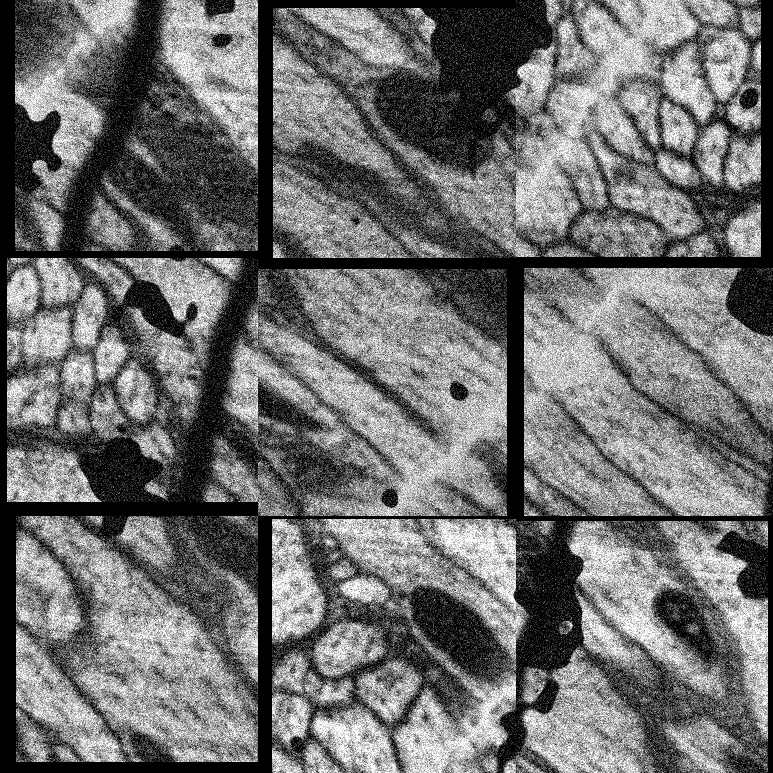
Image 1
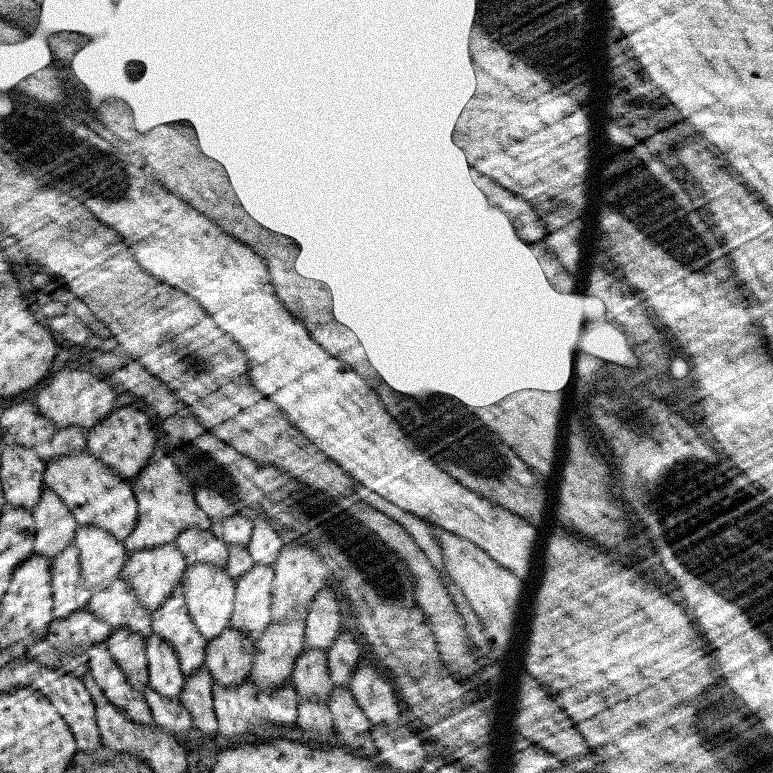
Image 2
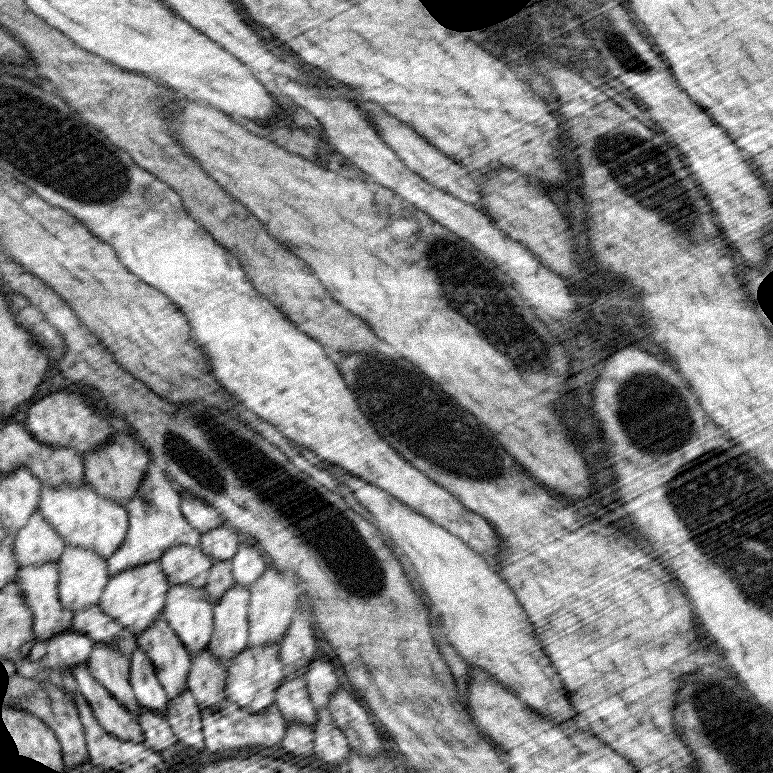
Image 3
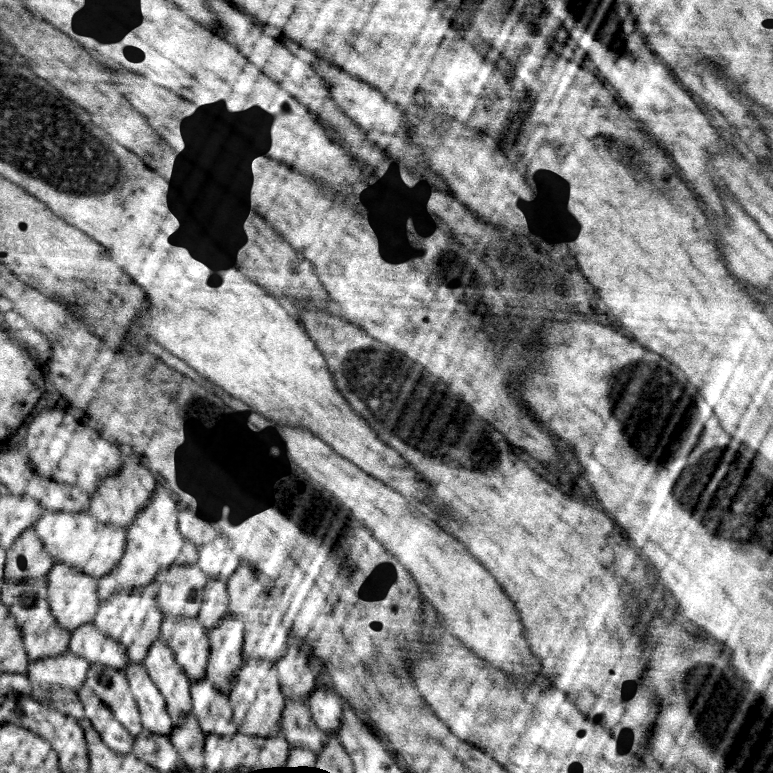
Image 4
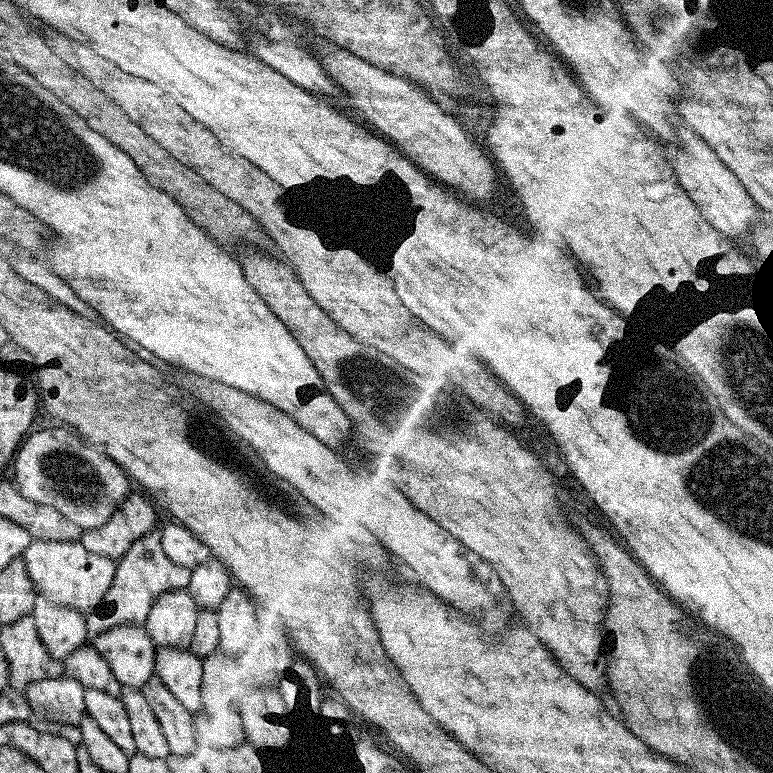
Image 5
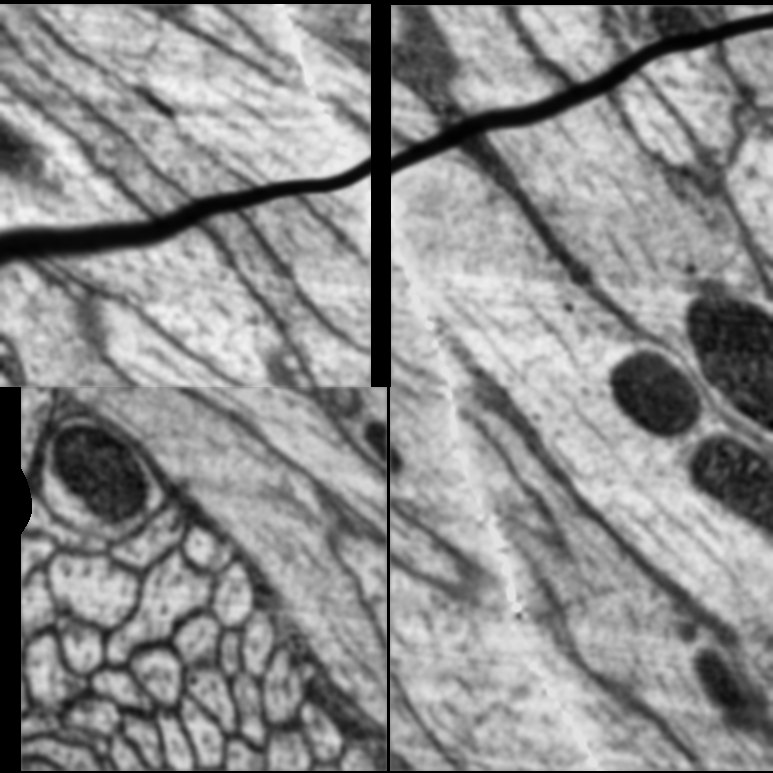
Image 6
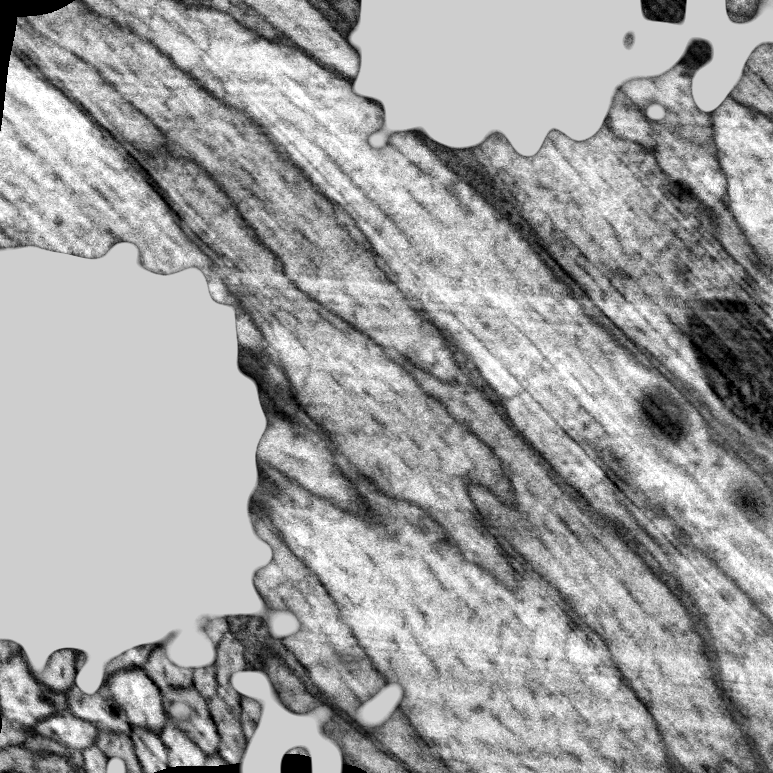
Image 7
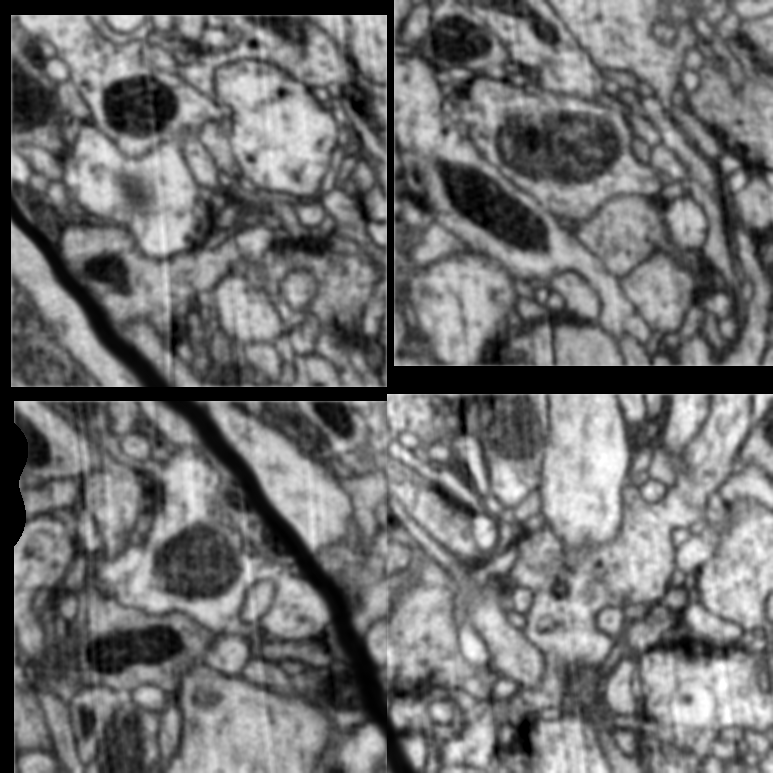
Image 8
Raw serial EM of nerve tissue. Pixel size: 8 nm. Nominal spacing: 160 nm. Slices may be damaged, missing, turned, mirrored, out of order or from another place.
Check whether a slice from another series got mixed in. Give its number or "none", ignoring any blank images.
8

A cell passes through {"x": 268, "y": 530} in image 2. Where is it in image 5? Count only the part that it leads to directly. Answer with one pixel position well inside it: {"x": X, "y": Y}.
{"x": 236, "y": 616}

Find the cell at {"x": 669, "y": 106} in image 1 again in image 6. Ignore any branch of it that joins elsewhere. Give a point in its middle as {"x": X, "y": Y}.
{"x": 180, "y": 758}

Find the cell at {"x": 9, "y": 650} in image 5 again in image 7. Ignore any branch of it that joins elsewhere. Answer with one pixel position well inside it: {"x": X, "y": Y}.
{"x": 22, "y": 699}

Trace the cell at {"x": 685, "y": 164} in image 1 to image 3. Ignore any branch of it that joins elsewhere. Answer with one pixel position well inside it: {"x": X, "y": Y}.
{"x": 158, "y": 737}

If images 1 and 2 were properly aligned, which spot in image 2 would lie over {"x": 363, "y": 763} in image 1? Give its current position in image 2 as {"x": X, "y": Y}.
{"x": 98, "y": 491}

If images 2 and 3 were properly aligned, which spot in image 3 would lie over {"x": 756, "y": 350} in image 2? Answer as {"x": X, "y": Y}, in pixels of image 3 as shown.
{"x": 772, "y": 352}

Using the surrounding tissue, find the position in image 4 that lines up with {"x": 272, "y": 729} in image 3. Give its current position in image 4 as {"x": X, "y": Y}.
{"x": 272, "y": 729}

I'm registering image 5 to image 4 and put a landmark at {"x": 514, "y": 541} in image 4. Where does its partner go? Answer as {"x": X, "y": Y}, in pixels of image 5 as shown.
{"x": 519, "y": 533}

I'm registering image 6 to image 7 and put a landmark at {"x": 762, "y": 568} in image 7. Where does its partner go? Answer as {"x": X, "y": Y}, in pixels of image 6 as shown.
{"x": 759, "y": 550}

